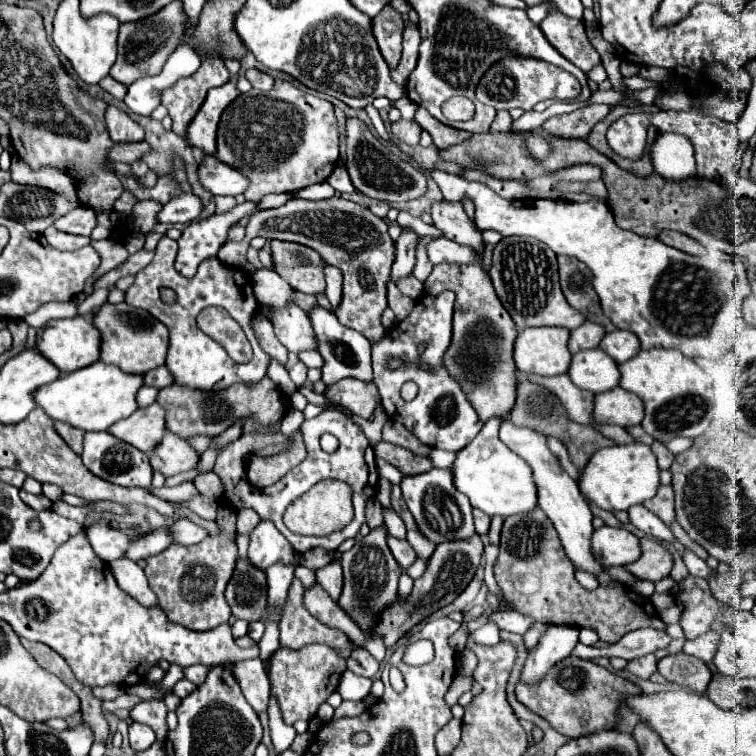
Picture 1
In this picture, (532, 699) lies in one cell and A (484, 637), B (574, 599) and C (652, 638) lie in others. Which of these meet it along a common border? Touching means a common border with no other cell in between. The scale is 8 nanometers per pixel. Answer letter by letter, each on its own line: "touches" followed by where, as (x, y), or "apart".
A: apart
B: apart
C: touches (581, 657)

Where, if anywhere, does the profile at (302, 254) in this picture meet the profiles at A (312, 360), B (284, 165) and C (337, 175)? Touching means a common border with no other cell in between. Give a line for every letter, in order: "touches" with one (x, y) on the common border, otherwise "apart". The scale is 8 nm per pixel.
A: apart
B: apart
C: apart

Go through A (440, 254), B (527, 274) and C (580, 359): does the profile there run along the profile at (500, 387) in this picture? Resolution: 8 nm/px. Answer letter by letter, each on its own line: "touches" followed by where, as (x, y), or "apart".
A: touches (456, 264)
B: touches (502, 303)
C: apart

